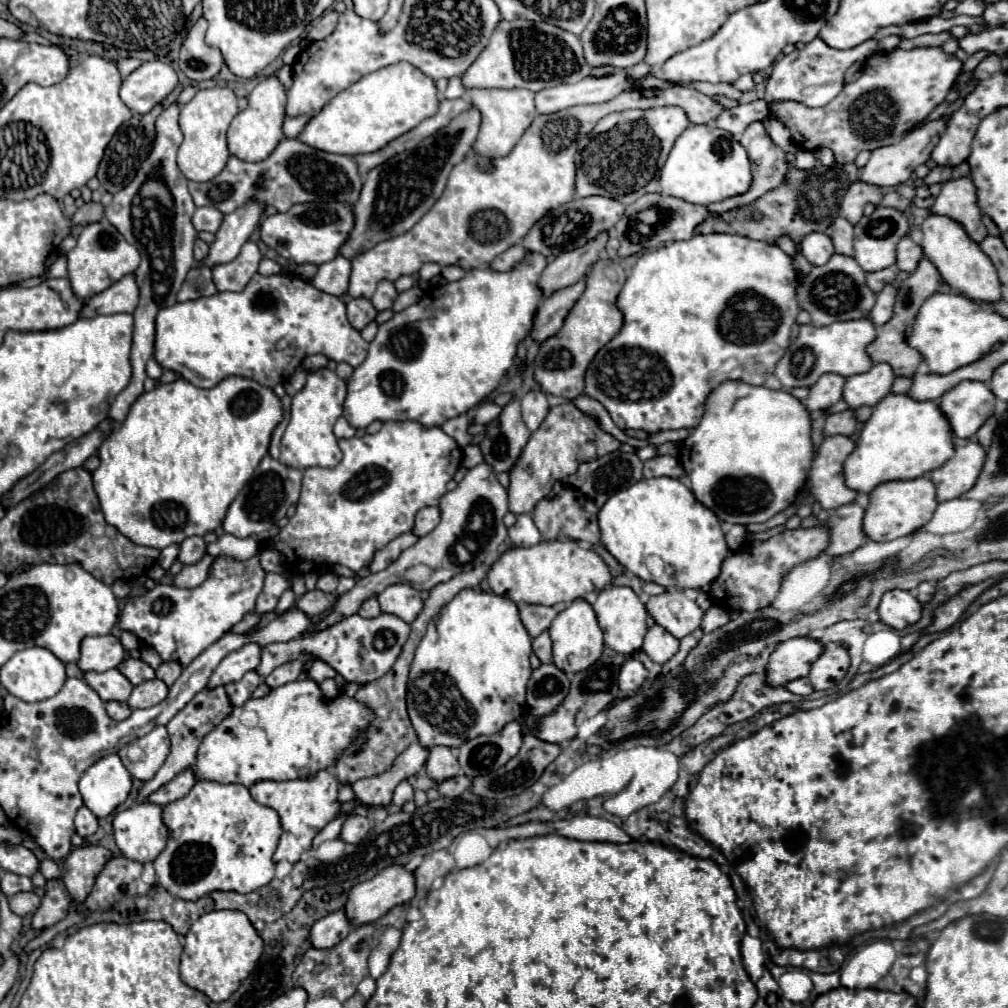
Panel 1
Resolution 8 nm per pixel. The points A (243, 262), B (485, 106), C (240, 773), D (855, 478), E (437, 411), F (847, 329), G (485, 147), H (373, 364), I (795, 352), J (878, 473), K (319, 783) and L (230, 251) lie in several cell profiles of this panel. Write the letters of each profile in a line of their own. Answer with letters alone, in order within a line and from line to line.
A
B G
C
D J
E H
F I
K
L

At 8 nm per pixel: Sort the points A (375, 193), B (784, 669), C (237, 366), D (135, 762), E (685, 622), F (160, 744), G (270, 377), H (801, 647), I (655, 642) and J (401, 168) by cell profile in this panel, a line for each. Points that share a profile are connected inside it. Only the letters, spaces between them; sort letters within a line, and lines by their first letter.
A J
B H
C G
D F
E
I

